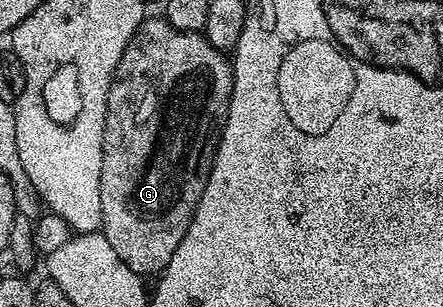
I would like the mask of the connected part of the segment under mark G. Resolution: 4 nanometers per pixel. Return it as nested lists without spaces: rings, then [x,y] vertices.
[[[146,18],[139,30],[131,38],[123,58],[119,58],[119,66],[113,72],[113,81],[107,94],[107,114],[103,130],[103,166],[99,174],[99,206],[101,207],[101,227],[107,242],[142,278],[160,274],[171,262],[171,254],[175,254],[179,242],[183,242],[183,234],[187,234],[187,226],[191,226],[191,218],[199,206],[199,198],[203,198],[203,190],[207,186],[207,178],[213,169],[213,159],[217,153],[217,143],[221,140],[221,131],[229,117],[231,106],[231,90],[233,89],[233,66],[230,57],[220,52],[207,38],[199,32],[184,32],[175,30],[164,18]]]

